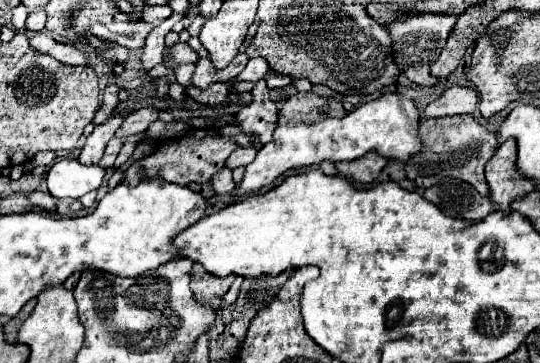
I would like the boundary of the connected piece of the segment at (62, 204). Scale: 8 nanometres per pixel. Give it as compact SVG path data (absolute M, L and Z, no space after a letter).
M59 198L59 200L57 200L57 208L55 208L55 212L61 214L61 216L73 216L73 214L77 214L81 208L83 208L83 206L79 204L79 200Z

